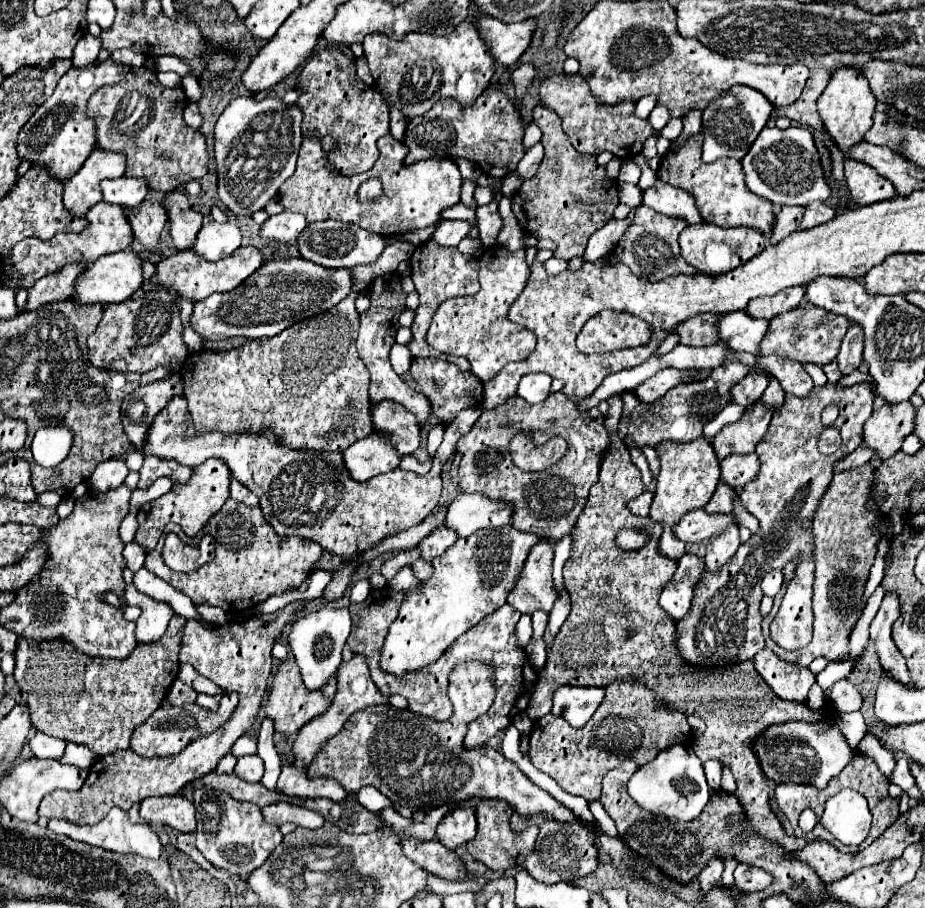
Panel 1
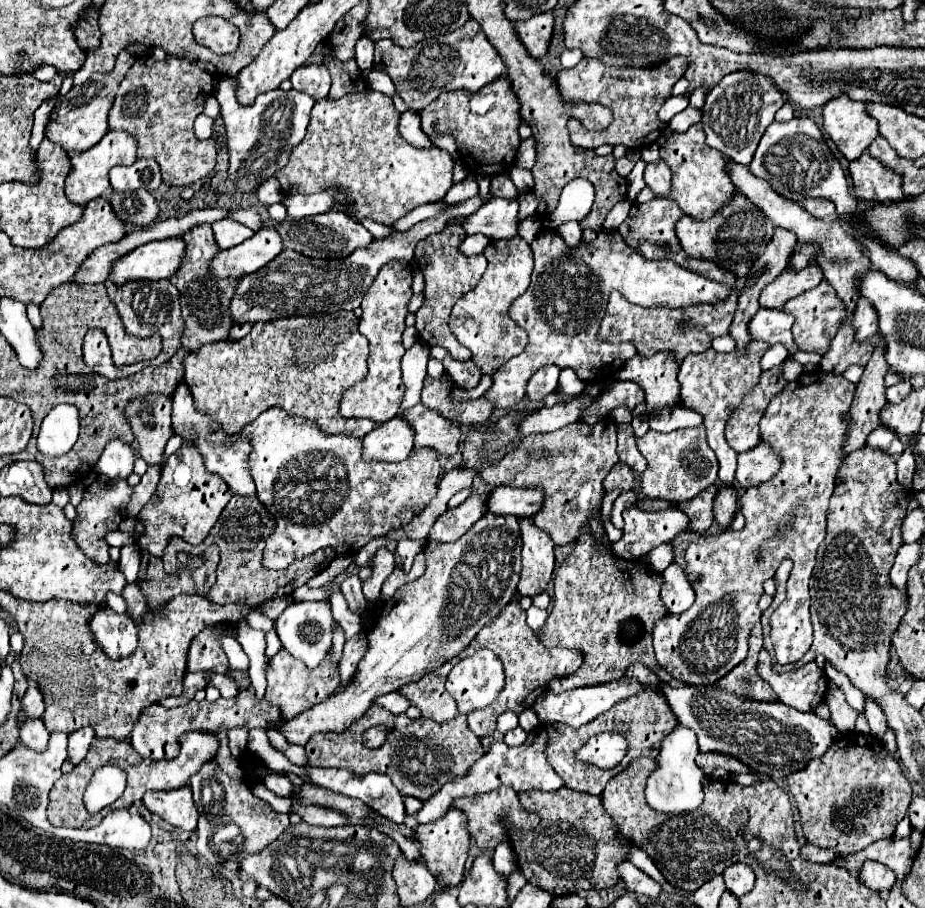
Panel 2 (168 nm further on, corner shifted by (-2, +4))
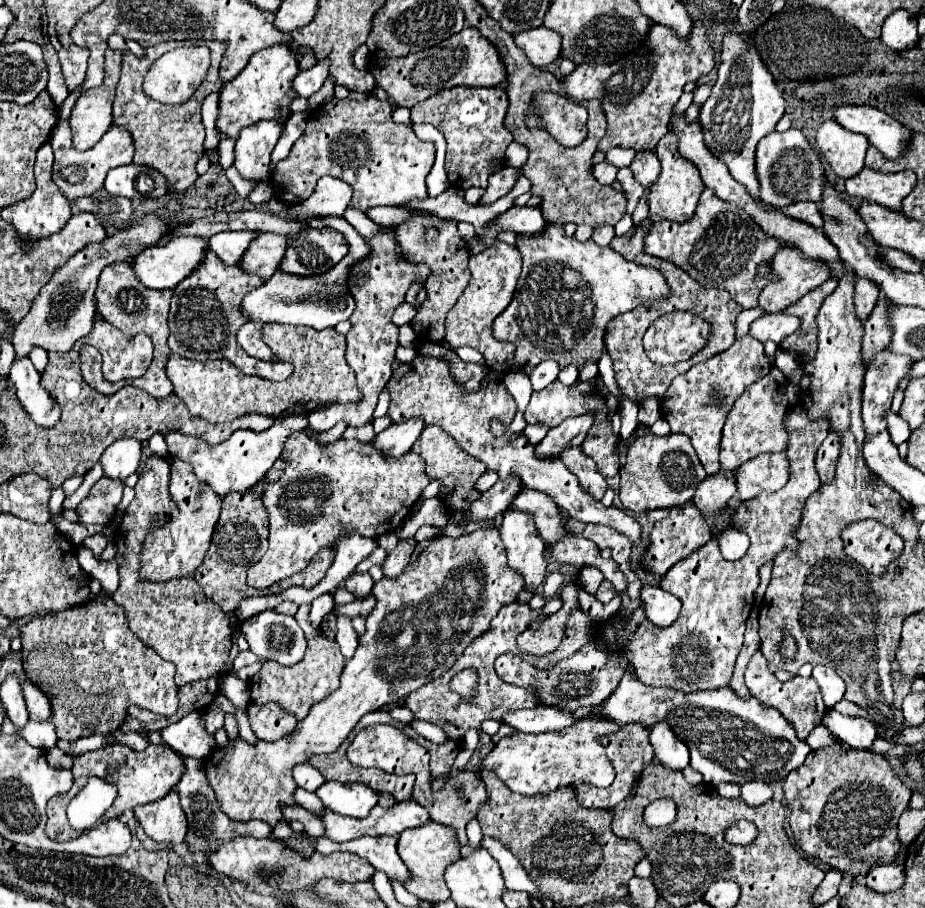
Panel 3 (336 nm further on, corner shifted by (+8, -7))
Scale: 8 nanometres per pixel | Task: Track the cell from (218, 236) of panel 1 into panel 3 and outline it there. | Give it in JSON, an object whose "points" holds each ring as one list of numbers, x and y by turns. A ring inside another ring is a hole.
{"points":[[219,232,209,238,209,248,229,266,239,264,253,240,253,232]]}

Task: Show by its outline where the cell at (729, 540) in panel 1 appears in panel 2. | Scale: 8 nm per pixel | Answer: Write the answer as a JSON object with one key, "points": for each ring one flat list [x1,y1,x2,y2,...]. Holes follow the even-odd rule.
{"points":[[723,483,717,485,719,485,719,493,715,497,715,507,713,507,715,523,719,529,727,531,737,513,737,487,727,487]]}

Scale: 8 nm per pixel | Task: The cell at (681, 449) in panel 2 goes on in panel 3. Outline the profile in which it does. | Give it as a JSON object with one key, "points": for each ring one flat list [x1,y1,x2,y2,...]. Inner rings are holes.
{"points":[[639,426,627,440,621,440,619,448,621,462,621,488,619,500,623,508,633,512,657,510,657,508,679,508,693,500,697,486,707,478,689,438,685,434,655,436,647,426]]}

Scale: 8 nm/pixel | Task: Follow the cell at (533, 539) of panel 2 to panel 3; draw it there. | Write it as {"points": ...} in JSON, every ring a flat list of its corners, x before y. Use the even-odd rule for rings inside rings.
{"points":[[507,508,503,512,503,522,501,522,499,532,501,532,501,540,503,540,505,550,507,550,509,566,523,574,527,590,537,590,545,580,547,560,545,560,545,542,541,540,539,532,533,524,533,516,529,516,529,512,513,512,511,508]]}

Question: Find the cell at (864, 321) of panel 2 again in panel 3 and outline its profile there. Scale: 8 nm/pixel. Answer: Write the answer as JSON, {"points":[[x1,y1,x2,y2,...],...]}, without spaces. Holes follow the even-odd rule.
{"points":[[861,278,855,280,855,308,861,320,869,318,871,310,877,304,877,298,879,298,877,284,873,284,871,280,861,280]]}

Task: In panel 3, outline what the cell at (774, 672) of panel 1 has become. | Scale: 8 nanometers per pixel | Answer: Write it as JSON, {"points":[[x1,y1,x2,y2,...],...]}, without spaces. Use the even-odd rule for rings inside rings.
{"points":[[755,652,753,658,749,660,747,664,747,670,745,670,745,684,749,688,749,692,765,706,771,706,771,708,777,708,785,720,793,726,793,730,797,732,797,738,799,740,805,740,809,736,809,732,821,724,821,718,825,716,827,708,823,704,823,698,821,698,821,692,819,692,819,684,813,680,813,678,801,678,801,676,795,676,793,680,789,682,779,682,773,672,769,670,769,662,765,662,765,656,761,652]]}

